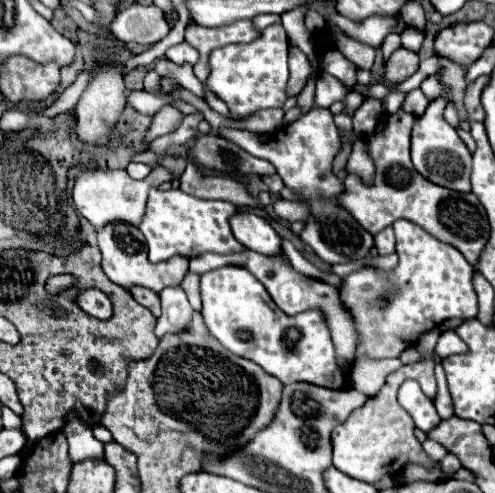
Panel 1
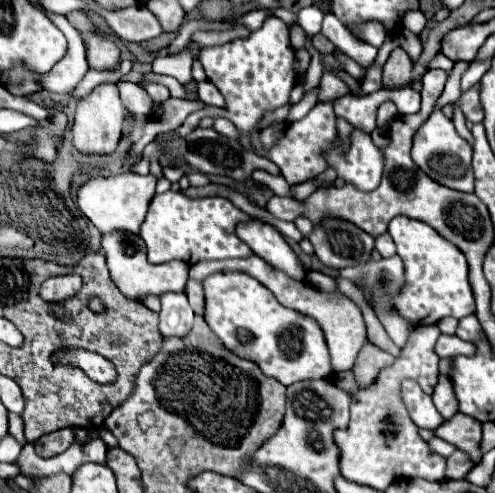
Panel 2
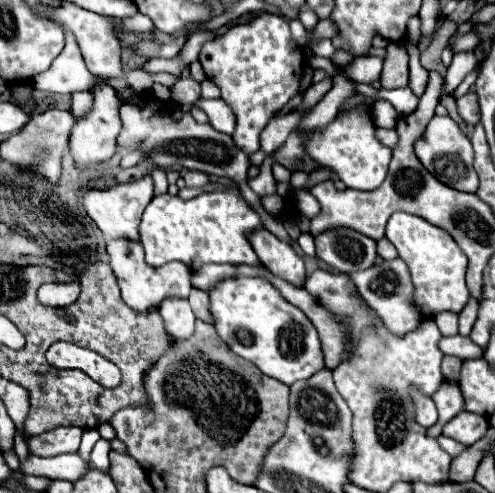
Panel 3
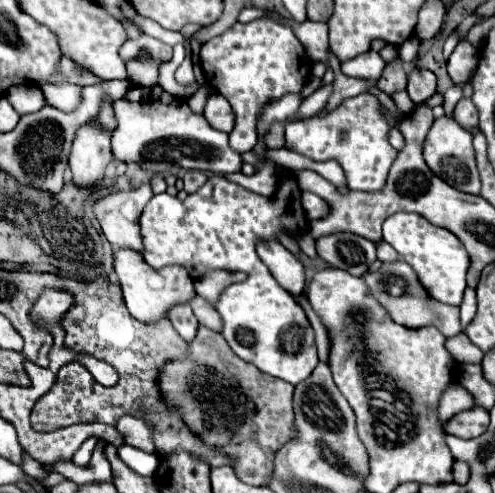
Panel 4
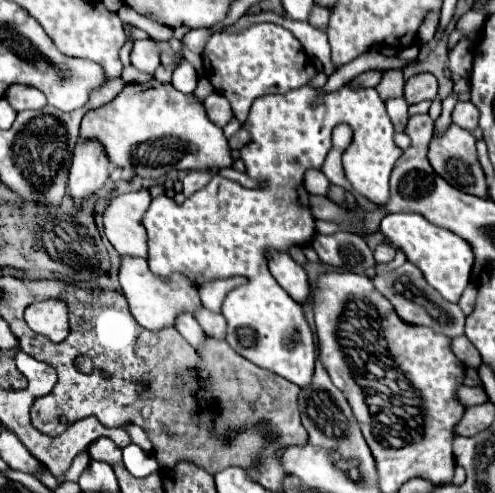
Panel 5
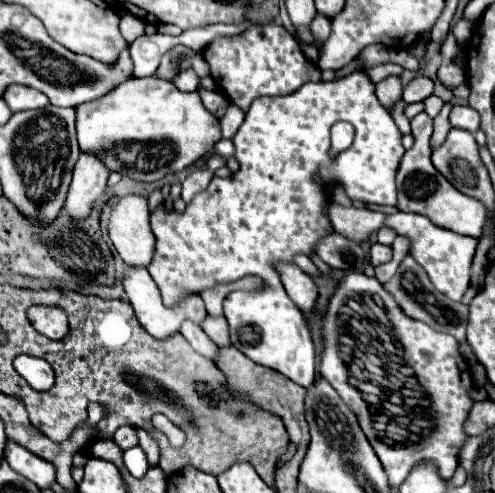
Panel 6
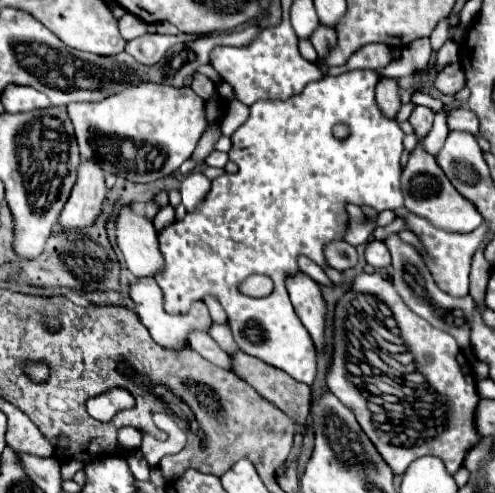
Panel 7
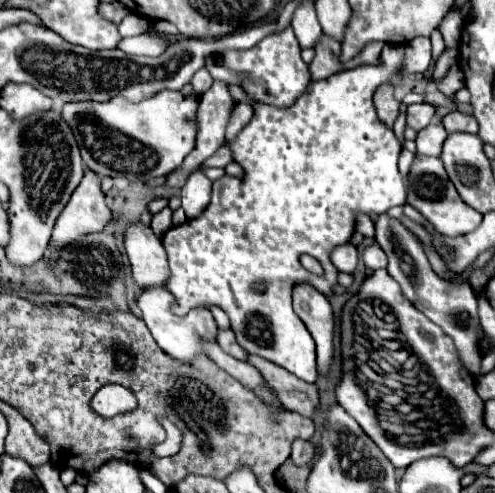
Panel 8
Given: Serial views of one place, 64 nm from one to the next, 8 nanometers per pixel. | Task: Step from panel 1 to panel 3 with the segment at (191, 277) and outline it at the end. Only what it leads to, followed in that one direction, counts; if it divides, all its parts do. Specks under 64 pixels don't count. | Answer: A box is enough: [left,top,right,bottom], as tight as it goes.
[188,288,212,324]

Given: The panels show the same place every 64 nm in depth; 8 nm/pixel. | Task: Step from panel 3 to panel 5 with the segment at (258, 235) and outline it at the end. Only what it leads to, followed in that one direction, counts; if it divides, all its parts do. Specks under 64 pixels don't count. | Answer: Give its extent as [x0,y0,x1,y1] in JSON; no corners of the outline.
[268,252,312,304]

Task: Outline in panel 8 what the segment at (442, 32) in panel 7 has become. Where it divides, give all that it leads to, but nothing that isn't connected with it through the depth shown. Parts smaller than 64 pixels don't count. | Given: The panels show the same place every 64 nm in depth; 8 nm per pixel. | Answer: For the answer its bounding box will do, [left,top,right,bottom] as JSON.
[430,30,446,60]

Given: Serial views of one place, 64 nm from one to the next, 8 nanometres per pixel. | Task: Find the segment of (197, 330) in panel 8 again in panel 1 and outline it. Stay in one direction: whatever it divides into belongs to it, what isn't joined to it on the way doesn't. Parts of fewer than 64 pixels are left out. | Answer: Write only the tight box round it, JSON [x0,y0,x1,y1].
[98,224,188,292]

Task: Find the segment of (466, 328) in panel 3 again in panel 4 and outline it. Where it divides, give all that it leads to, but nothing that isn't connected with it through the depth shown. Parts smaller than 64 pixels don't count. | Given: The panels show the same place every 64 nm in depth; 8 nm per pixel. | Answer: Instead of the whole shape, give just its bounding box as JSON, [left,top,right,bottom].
[460,288,476,328]

